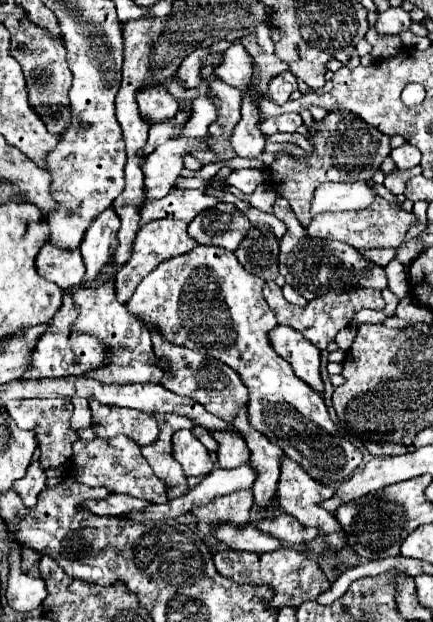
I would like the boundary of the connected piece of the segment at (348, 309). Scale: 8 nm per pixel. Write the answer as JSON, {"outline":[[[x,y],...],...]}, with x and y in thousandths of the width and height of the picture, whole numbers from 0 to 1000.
{"outline":[[[619,453],[610,460],[610,479],[614,486],[624,489],[628,502],[637,505],[642,511],[642,521],[656,521],[656,524],[674,524],[684,527],[707,547],[716,547],[730,559],[739,563],[753,563],[753,556],[771,547],[776,534],[785,527],[799,527],[813,514],[813,508],[836,498],[836,495],[859,495],[859,498],[882,498],[887,495],[887,482],[882,482],[882,473],[873,466],[808,466],[808,469],[753,469],[744,479],[725,479],[716,482],[707,492],[679,492],[670,486],[656,482],[651,476],[651,463],[637,460],[637,453]]]}

